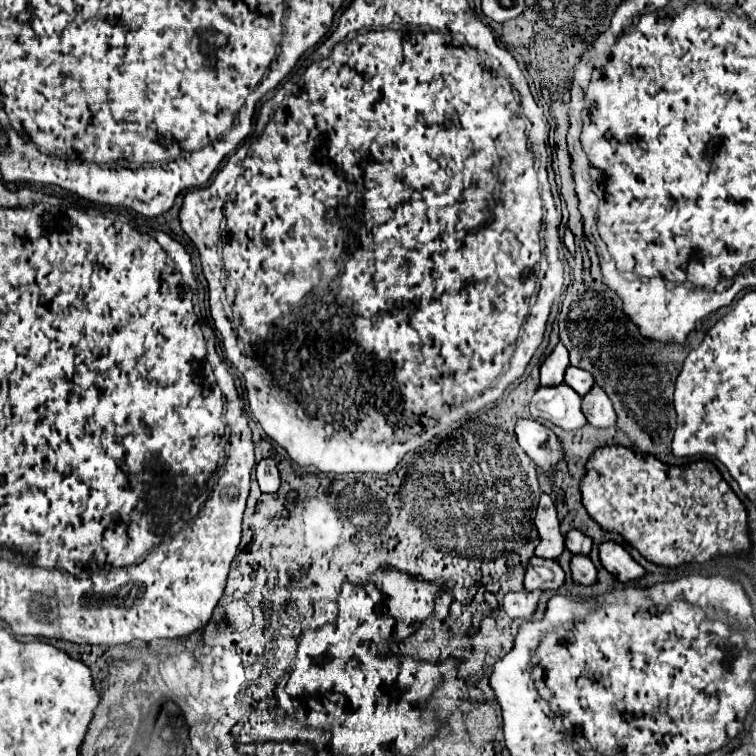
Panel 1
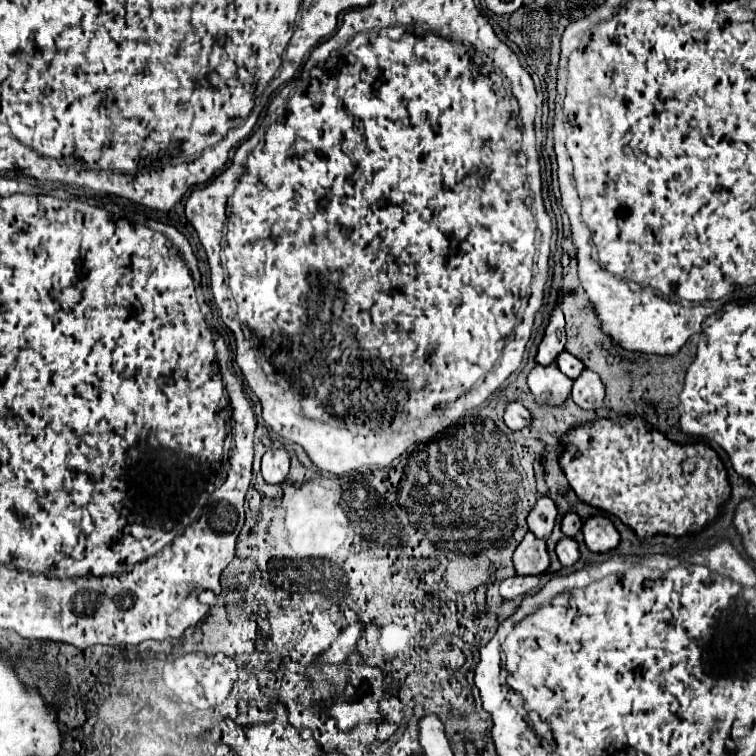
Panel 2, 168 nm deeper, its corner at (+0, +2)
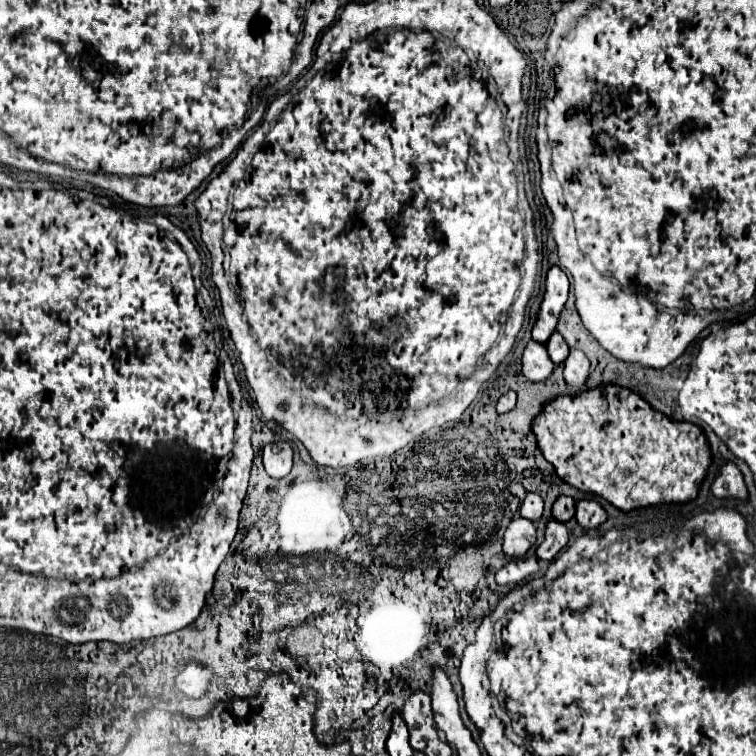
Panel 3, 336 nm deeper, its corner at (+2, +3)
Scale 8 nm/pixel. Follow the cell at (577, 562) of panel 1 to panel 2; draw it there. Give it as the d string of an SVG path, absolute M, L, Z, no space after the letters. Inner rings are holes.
M564 537L558 541L556 545L556 553L558 553L558 559L564 567L572 567L578 563L580 559L580 551L578 551L578 543L570 537Z

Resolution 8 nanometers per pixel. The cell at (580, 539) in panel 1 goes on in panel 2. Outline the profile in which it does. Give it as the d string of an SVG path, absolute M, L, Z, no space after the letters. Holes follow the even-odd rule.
M568 513L564 519L562 519L562 533L564 535L576 535L580 533L582 529L582 519L576 515L576 513Z

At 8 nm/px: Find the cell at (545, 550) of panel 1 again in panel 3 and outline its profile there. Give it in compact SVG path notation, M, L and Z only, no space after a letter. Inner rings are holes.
M528 492L522 506L520 506L520 514L528 520L538 520L542 516L542 508L544 508L544 502L538 494L534 492Z

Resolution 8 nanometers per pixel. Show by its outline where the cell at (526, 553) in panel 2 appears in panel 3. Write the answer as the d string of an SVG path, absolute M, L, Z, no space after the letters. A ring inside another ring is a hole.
M514 516L510 520L510 526L504 532L504 552L510 558L522 558L526 556L528 548L536 542L536 528L528 518Z

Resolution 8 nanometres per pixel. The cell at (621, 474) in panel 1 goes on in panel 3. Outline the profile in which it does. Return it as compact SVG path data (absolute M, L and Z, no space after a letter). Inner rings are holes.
M622 386L586 388L582 394L546 402L546 406L542 406L542 414L538 414L532 422L532 432L540 452L564 482L582 492L602 496L620 510L634 510L664 502L688 502L696 498L698 486L710 466L710 448L700 426L670 420L642 400L640 394Z

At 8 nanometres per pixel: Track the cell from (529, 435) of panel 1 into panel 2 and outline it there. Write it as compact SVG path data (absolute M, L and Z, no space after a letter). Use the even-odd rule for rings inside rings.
M510 403L504 413L504 421L512 431L522 431L534 423L532 413L522 403Z

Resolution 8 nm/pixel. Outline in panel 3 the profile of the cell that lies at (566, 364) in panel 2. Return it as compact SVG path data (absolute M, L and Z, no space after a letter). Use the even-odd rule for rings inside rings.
M554 332L548 338L546 350L548 350L548 356L552 358L554 364L562 364L566 360L566 356L568 356L568 344L566 344L566 340L558 332Z

